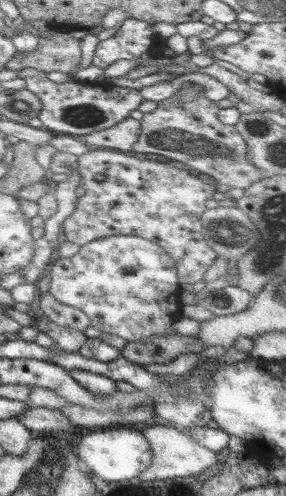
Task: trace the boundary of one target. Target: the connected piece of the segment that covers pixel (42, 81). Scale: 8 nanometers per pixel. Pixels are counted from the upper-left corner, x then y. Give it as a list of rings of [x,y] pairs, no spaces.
[[[25,68],[19,70],[18,78],[24,80],[24,88],[30,91],[41,104],[37,118],[43,128],[55,134],[66,134],[74,137],[88,135],[93,131],[108,129],[128,117],[130,111],[138,108],[142,101],[140,91],[113,86],[110,90],[103,89],[97,82],[82,85],[70,79],[65,83],[52,83],[46,79],[42,71]]]

